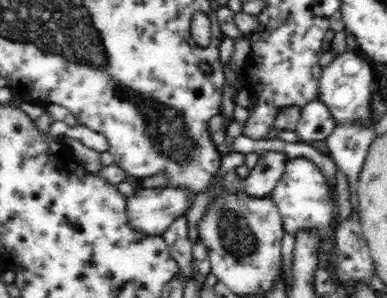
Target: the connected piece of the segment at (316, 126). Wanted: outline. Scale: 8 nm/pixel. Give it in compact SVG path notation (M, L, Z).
M316 98L312 103L301 107L301 117L295 131L301 142L312 144L312 142L325 141L332 134L335 126L328 107Z

